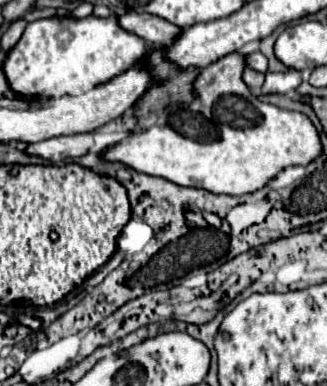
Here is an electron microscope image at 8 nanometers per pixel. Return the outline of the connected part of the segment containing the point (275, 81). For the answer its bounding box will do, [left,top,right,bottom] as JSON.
[261,71,301,95]

